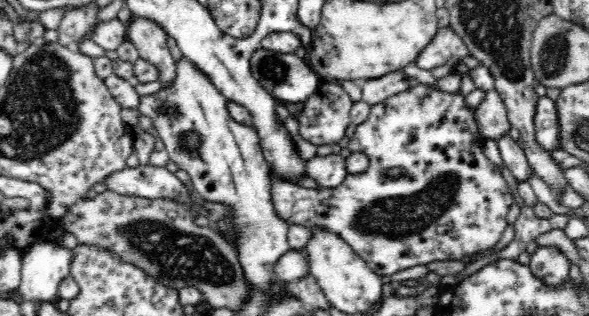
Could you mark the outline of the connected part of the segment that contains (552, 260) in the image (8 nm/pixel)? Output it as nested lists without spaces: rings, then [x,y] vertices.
[[[539,246],[528,264],[533,275],[541,278],[547,286],[563,283],[569,275],[569,260],[555,246]]]

